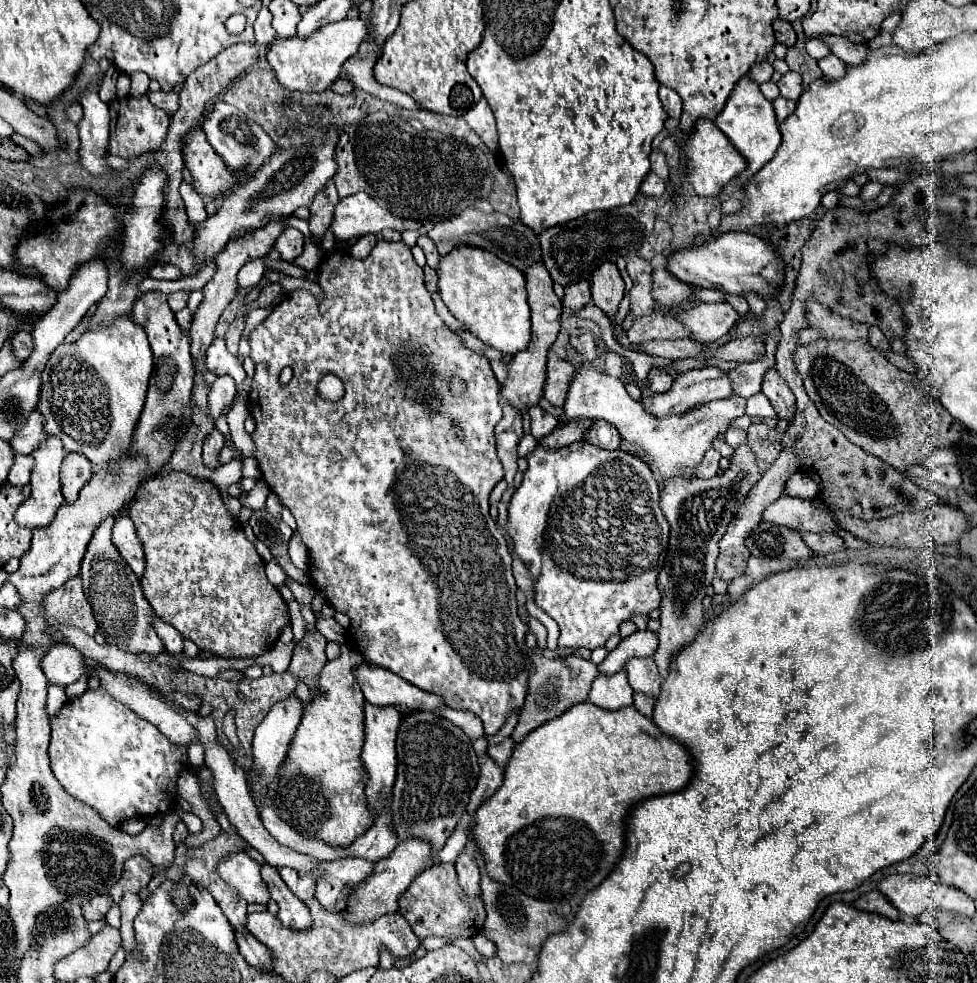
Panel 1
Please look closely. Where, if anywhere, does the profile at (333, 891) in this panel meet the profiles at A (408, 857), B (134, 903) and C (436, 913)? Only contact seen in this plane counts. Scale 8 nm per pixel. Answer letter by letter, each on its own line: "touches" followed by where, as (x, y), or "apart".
A: touches (363, 878)
B: apart
C: apart

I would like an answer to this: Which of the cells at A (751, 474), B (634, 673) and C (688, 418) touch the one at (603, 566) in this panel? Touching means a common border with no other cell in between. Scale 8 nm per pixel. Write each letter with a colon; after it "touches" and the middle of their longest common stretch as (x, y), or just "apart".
A: touches (667, 543)
B: apart
C: touches (653, 474)

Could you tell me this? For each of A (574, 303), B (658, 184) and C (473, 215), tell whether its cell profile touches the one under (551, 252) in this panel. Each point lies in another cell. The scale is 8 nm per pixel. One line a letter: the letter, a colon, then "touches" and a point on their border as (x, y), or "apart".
A: touches (577, 280)
B: touches (650, 196)
C: touches (540, 247)

